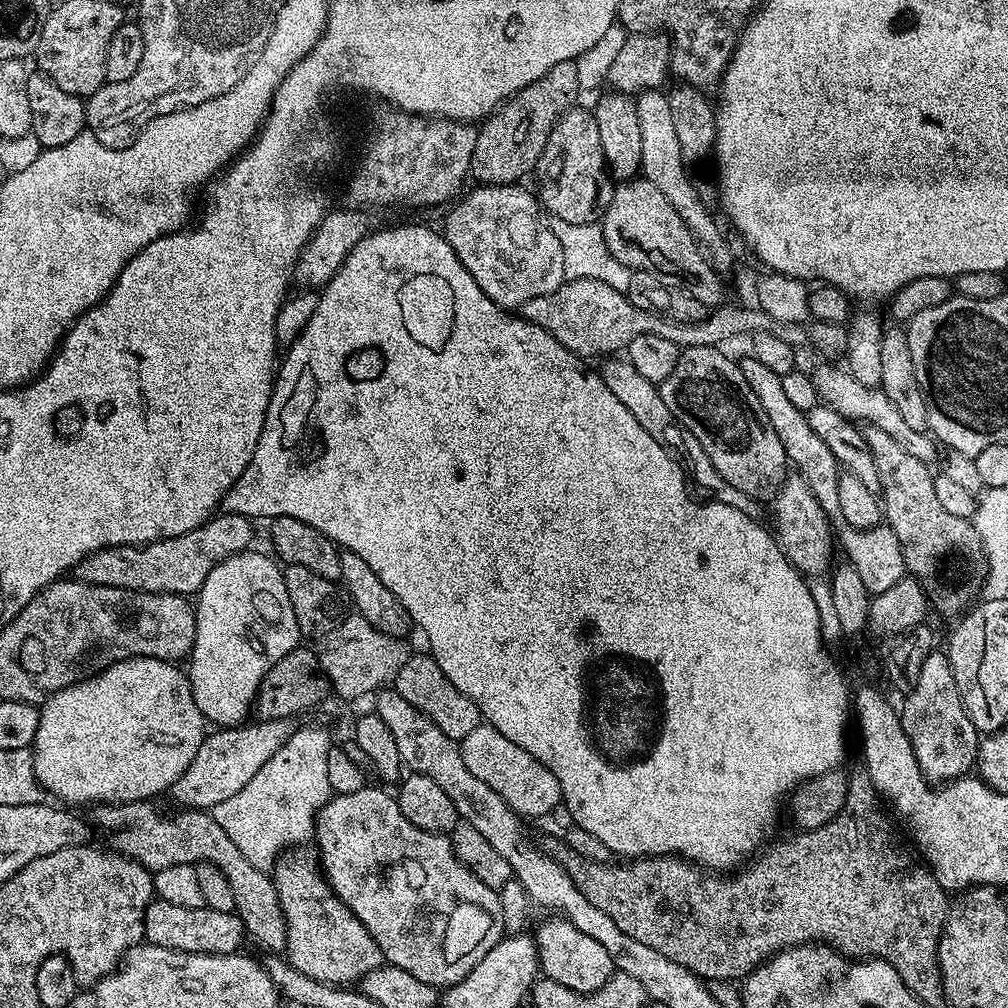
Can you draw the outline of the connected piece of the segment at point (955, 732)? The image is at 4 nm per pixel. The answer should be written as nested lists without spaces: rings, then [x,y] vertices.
[[[934,650],[930,653],[926,662],[922,662],[922,674],[918,674],[914,690],[903,700],[904,708],[899,709],[902,730],[922,775],[929,782],[947,782],[969,775],[976,763],[982,736],[966,714],[958,682],[954,682],[954,674],[948,664],[947,651]]]

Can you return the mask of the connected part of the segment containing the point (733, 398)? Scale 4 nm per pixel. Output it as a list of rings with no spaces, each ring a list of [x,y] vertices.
[[[719,347],[683,349],[678,358],[678,366],[674,366],[674,374],[670,374],[670,378],[666,378],[658,386],[662,400],[666,402],[666,405],[673,412],[673,416],[677,419],[678,423],[685,427],[702,444],[702,449],[706,450],[706,454],[709,455],[714,468],[726,482],[730,482],[731,486],[734,486],[735,489],[742,490],[750,498],[759,502],[766,502],[766,500],[768,502],[775,501],[781,486],[784,484],[785,476],[789,475],[790,472],[788,456],[784,453],[782,442],[778,442],[778,434],[774,434],[774,426],[770,426],[770,418],[766,418],[766,410],[762,410],[762,402],[758,402],[758,398],[754,398],[754,390],[750,390],[749,384],[746,383],[746,378],[742,378],[742,370],[740,369],[739,363],[735,359],[732,361],[730,357],[723,356],[720,352],[723,351]]]

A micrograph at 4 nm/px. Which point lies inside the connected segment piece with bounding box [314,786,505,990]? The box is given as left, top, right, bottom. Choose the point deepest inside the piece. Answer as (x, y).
(431, 916)

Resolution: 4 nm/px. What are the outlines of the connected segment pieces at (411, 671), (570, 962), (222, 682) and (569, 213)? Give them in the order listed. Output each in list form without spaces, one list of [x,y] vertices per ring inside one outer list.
[[[409,655],[402,670],[398,670],[394,690],[402,694],[402,698],[406,698],[410,706],[417,708],[426,718],[430,718],[430,722],[434,722],[434,726],[438,726],[442,734],[457,742],[462,741],[466,734],[470,734],[470,730],[474,730],[482,722],[478,706],[469,696],[462,694],[462,690],[458,690],[458,686],[454,686],[454,682],[450,682],[446,674],[442,674],[442,666],[438,666],[433,656],[423,655]]]
[[[552,918],[556,920],[544,920],[540,924],[540,929],[534,932],[536,941],[536,952],[540,955],[540,972],[545,977],[554,982],[562,982],[562,986],[566,986],[575,992],[597,992],[602,986],[606,986],[606,982],[614,974],[612,967],[612,959],[610,954],[606,954],[606,950],[602,947],[602,942],[597,942],[595,938],[590,938],[590,934],[582,934],[582,930],[578,930],[578,926],[574,926],[570,921],[563,918]]]
[[[249,550],[239,552],[230,558],[226,558],[214,566],[214,570],[210,570],[210,574],[206,574],[206,582],[201,586],[198,595],[194,600],[196,609],[196,637],[194,638],[194,646],[192,647],[192,655],[187,661],[186,675],[188,681],[192,683],[192,693],[194,694],[194,702],[198,706],[198,710],[202,713],[205,721],[214,723],[216,726],[240,726],[249,719],[250,713],[253,711],[256,702],[256,692],[260,689],[262,678],[270,670],[270,666],[274,662],[278,662],[278,658],[282,658],[286,654],[290,654],[301,643],[302,633],[298,626],[298,618],[294,618],[294,606],[290,606],[290,594],[286,590],[286,582],[281,565],[277,563],[271,555],[263,556],[257,550]]]
[[[573,106],[557,121],[546,140],[546,150],[542,150],[542,158],[538,158],[536,163],[534,179],[538,199],[549,217],[557,216],[570,223],[586,224],[595,224],[603,217],[612,197],[614,181],[608,163],[604,161],[602,137],[598,135],[598,122],[591,111],[583,112],[580,106]]]

